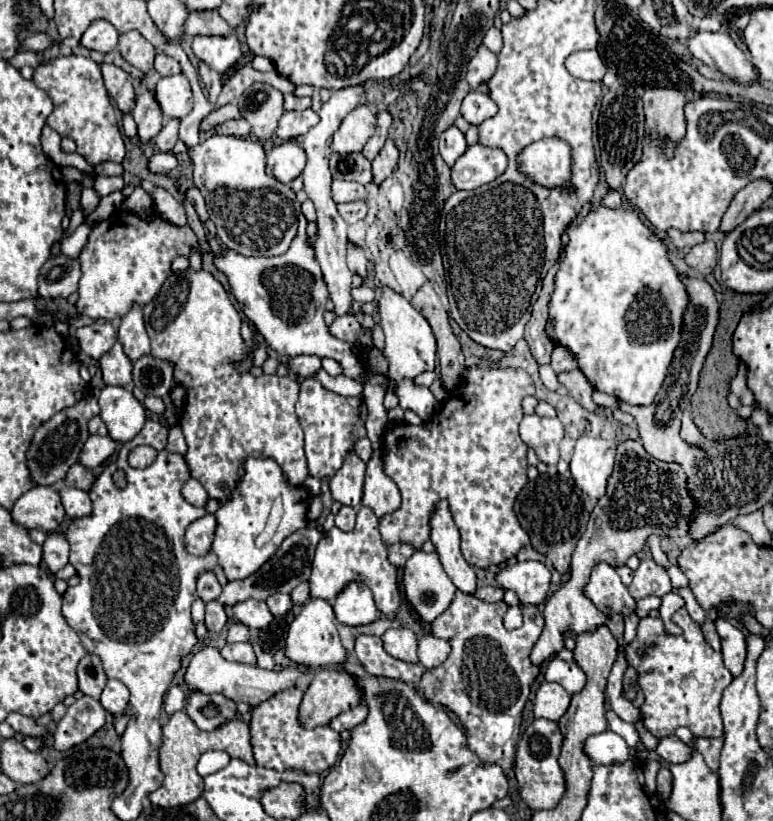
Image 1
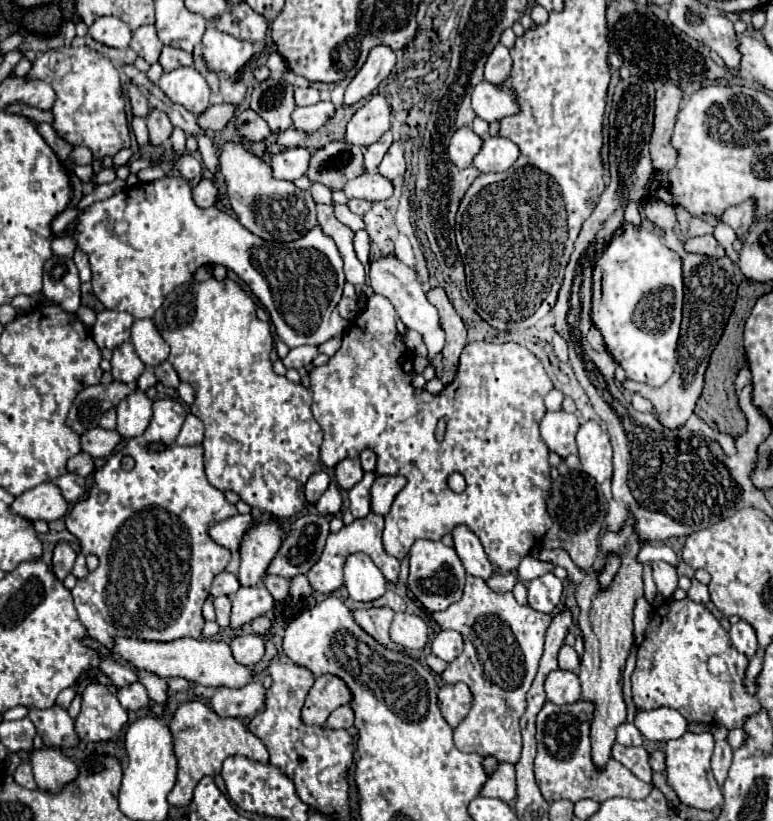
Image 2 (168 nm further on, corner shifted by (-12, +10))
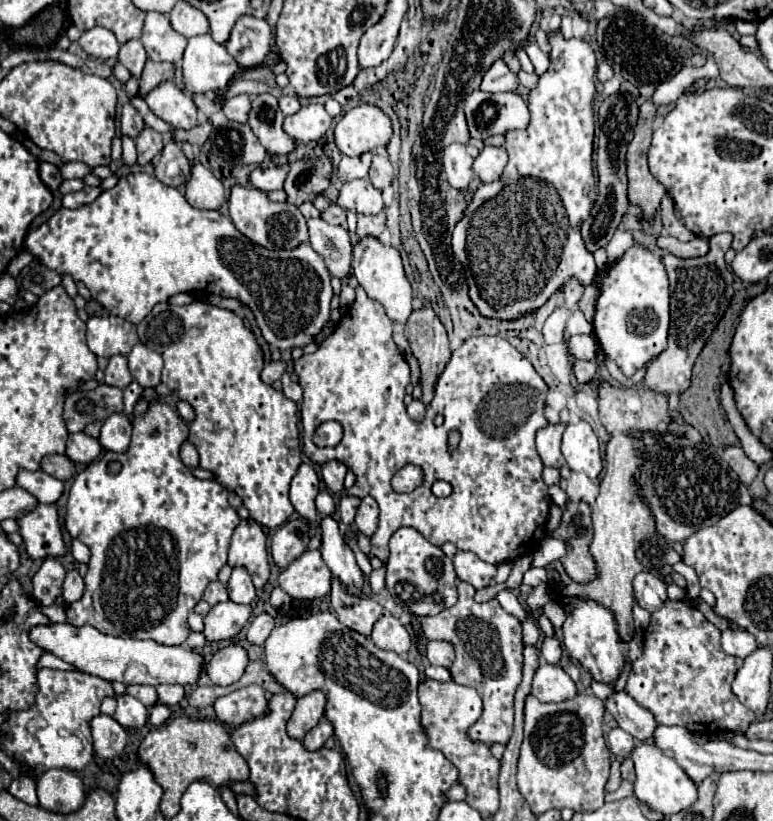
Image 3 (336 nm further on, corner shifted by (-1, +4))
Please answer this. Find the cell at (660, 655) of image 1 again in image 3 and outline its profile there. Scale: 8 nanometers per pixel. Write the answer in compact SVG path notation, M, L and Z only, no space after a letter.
M667 600L663 608L651 614L651 624L643 632L643 654L633 662L625 692L635 698L637 704L649 708L659 724L683 726L693 734L717 734L717 732L743 732L755 722L755 714L743 706L731 692L733 678L743 660L727 656L721 650L721 632L705 620L705 616L689 602Z

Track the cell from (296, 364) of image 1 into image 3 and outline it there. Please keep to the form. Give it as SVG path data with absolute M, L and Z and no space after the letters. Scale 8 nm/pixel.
M285 360L269 362L269 364L265 364L265 368L263 368L263 372L261 372L261 380L263 380L265 384L273 384L275 380L279 380L279 378L285 374L285 370L287 370Z

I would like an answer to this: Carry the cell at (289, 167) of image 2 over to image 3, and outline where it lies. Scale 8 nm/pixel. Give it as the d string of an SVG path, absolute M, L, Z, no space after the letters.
M265 164L265 166L259 166L251 172L249 176L249 182L253 186L257 186L259 190L263 192L273 192L273 190L281 190L283 184L285 184L285 178L287 178L287 170L279 164Z

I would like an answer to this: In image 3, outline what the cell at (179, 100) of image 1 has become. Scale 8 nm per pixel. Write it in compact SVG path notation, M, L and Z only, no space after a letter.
M171 80L161 82L157 88L153 88L145 96L145 102L153 114L157 114L173 128L189 130L197 126L197 106L193 102L193 96Z

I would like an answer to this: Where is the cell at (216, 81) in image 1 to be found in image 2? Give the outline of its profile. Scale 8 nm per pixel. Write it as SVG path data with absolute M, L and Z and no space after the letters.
M220 80L220 94L226 104L240 106L246 98L246 86L242 82L232 82L232 80Z

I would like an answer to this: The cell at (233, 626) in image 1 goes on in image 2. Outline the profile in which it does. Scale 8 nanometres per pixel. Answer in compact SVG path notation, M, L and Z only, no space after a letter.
M258 616L256 620L252 620L252 630L260 636L264 636L270 628L272 628L272 620L268 616Z

